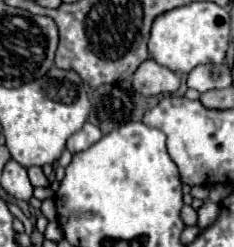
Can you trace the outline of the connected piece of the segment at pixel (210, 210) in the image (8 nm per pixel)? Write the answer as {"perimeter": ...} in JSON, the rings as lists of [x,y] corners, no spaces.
{"perimeter":[[[204,200],[204,204],[196,212],[198,212],[198,222],[196,222],[198,228],[210,226],[218,218],[218,206],[214,202],[210,202],[210,200]]]}

